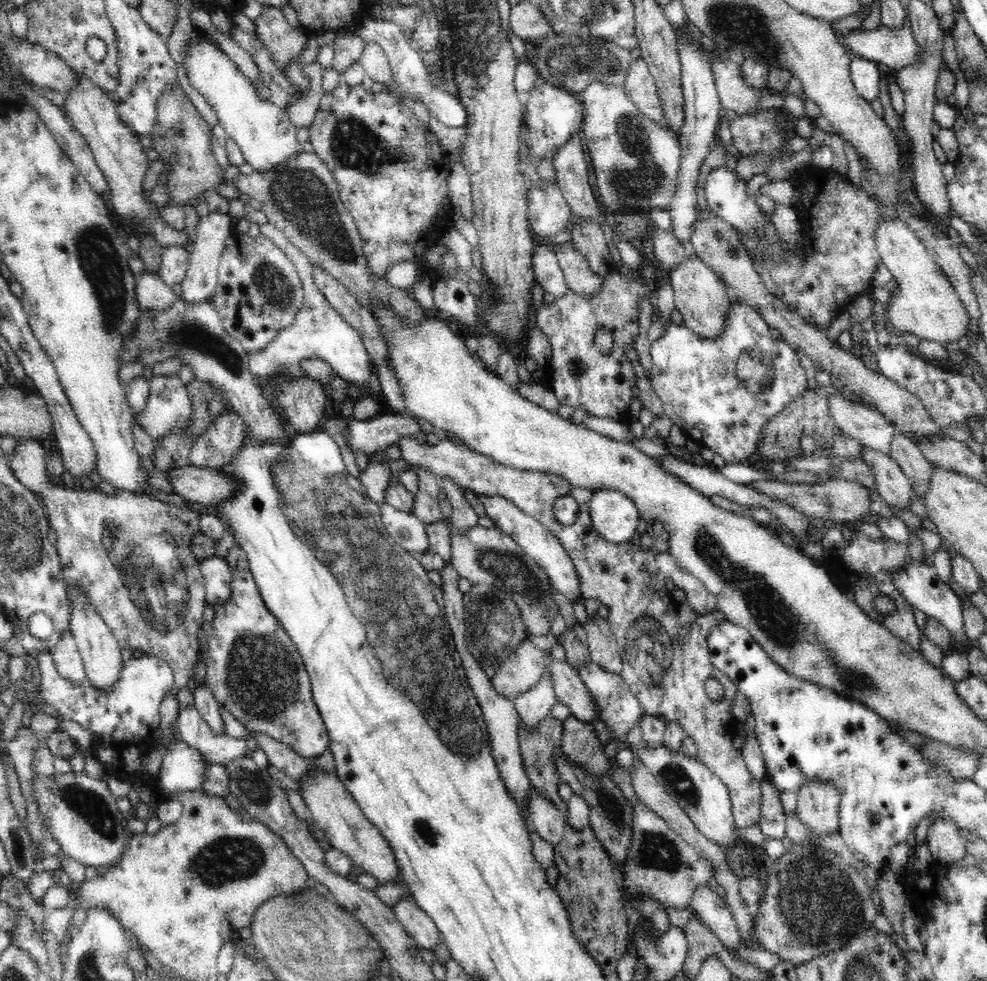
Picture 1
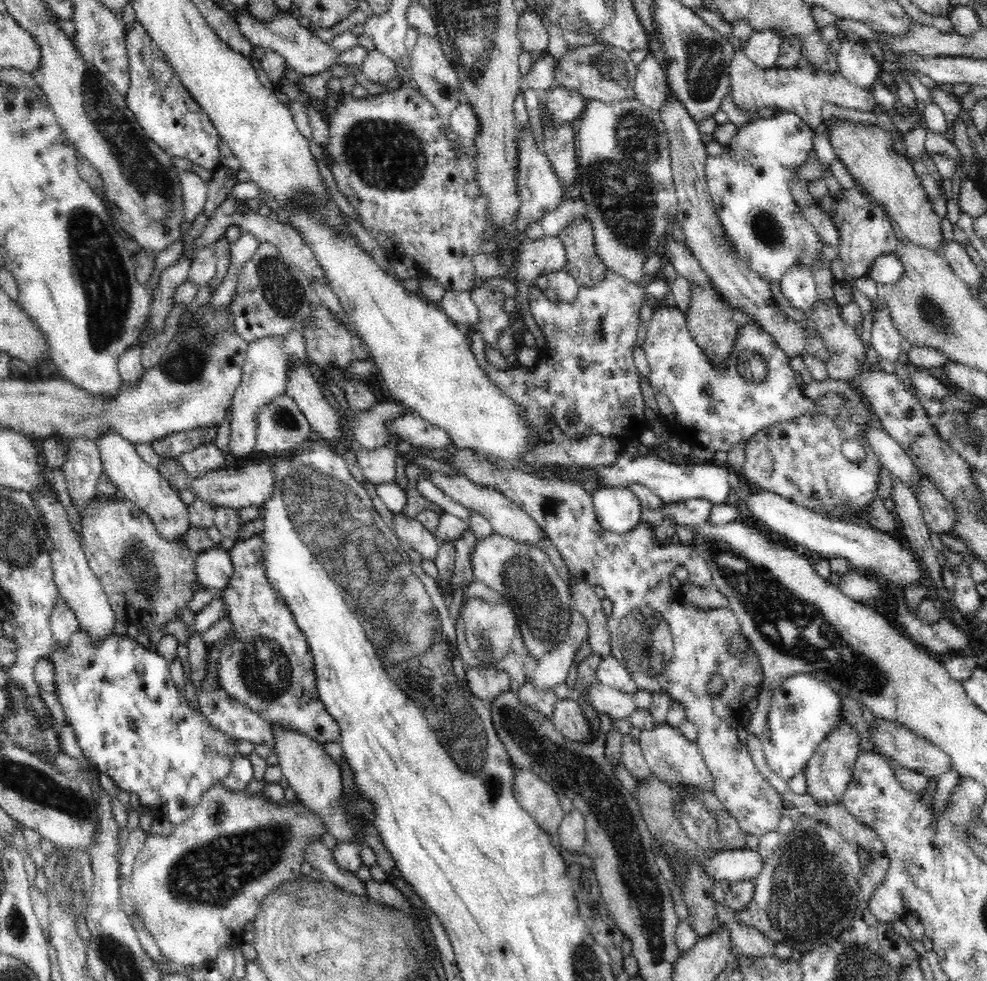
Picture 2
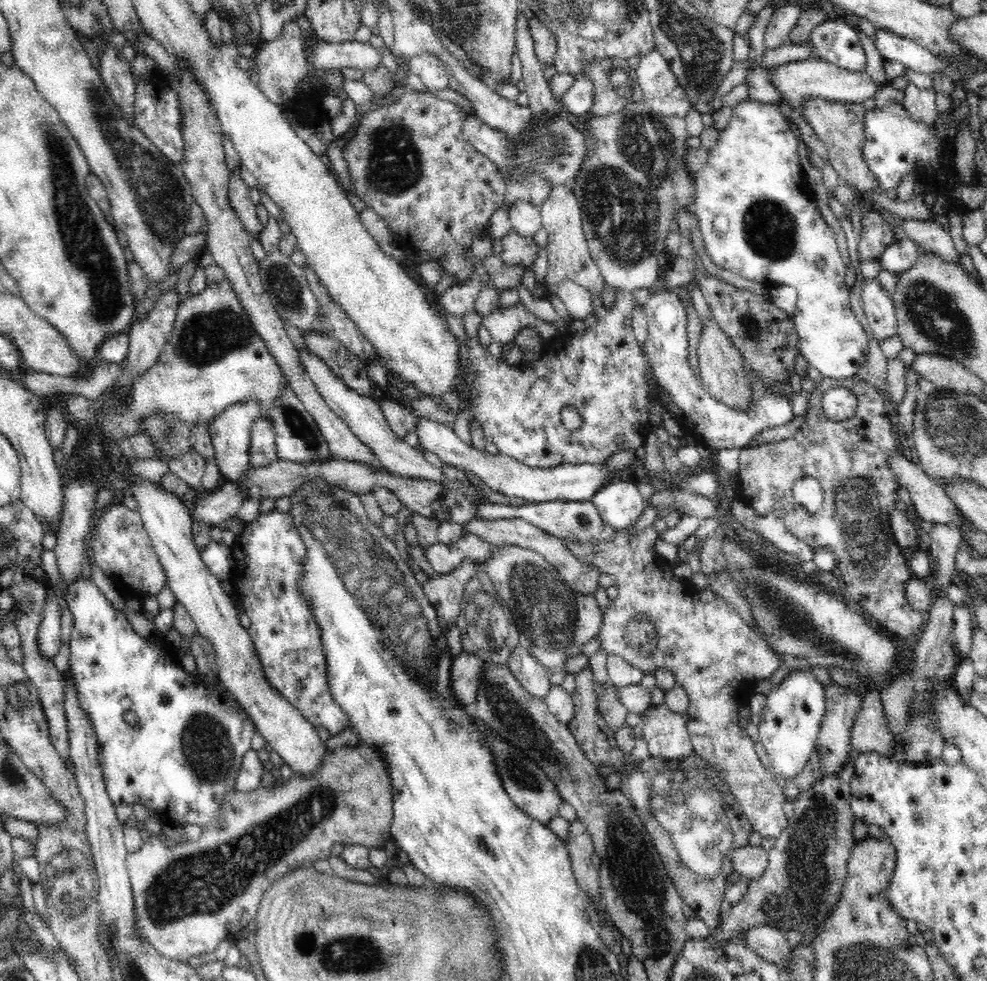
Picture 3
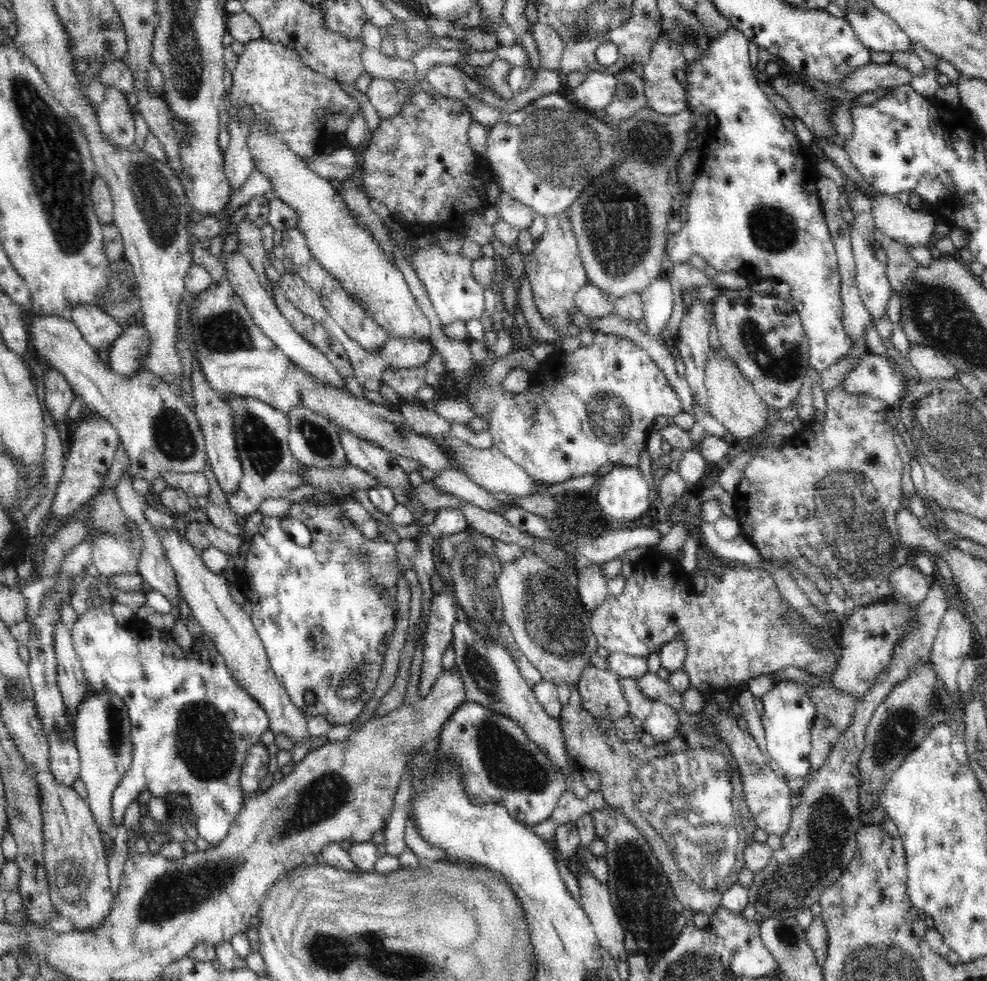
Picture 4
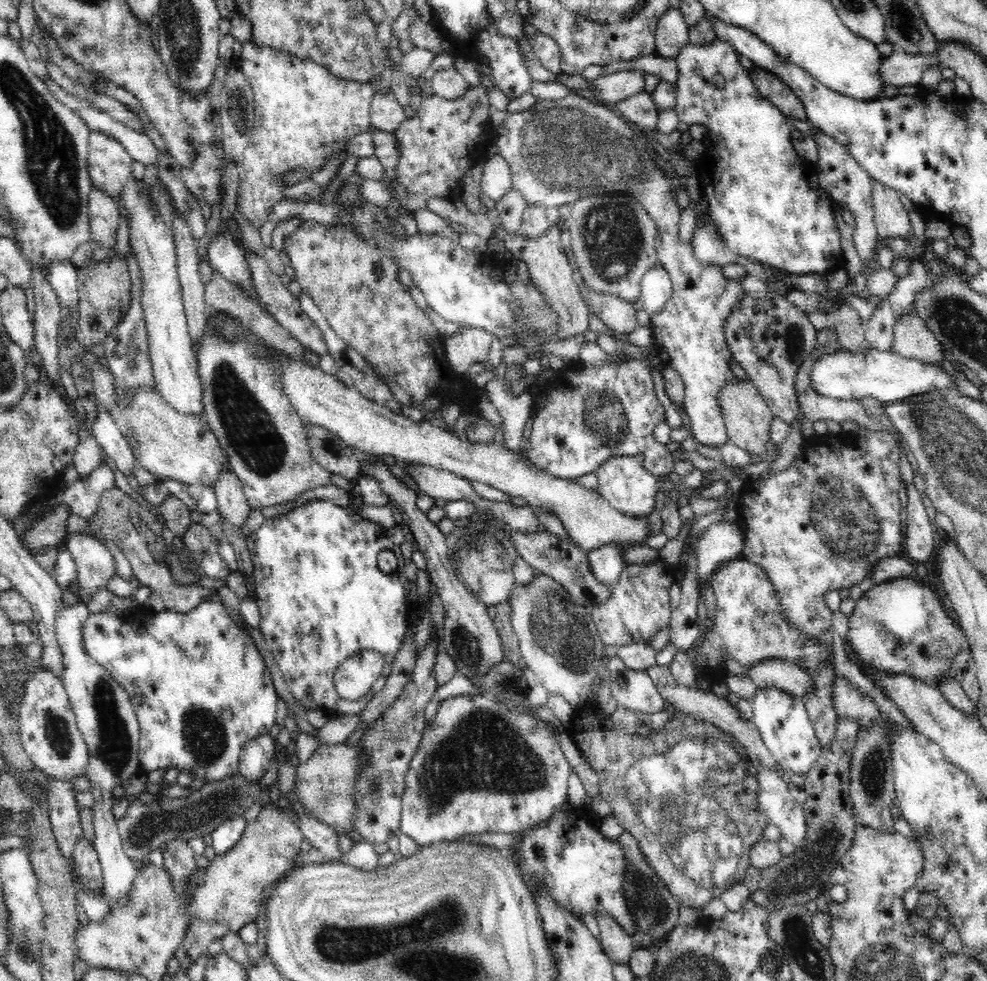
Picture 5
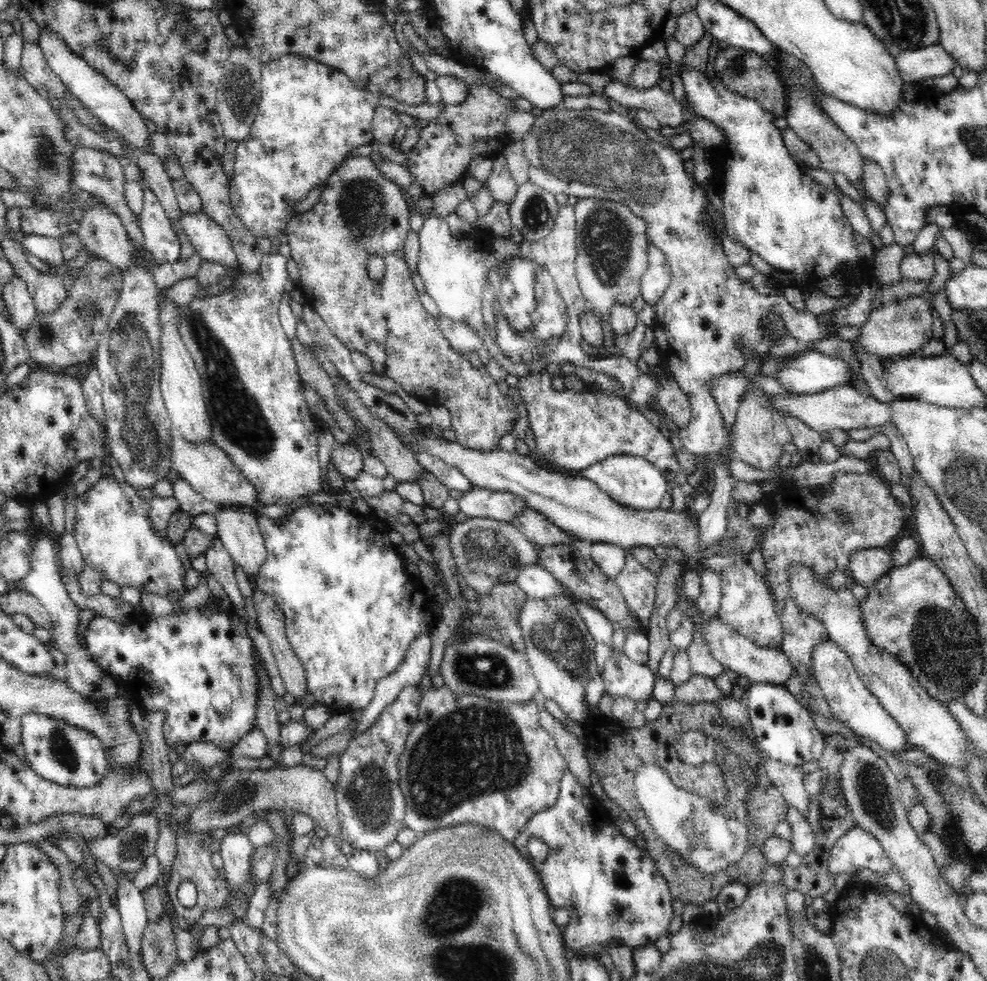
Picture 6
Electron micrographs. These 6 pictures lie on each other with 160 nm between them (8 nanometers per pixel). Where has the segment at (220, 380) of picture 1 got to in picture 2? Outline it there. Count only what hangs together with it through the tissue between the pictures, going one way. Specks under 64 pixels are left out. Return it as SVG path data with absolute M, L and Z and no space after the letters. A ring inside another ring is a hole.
M285 392L279 394L274 400L270 401L260 409L253 420L257 432L254 434L254 451L257 455L286 455L292 453L298 445L310 440L314 434L306 415L302 413L296 401Z

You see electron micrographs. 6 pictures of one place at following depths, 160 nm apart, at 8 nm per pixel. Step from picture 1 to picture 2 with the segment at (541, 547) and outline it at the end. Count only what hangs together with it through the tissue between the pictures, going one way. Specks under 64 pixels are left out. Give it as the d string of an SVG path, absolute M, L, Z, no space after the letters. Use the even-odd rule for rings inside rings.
M428 471L428 479L455 502L466 506L468 509L474 509L485 519L488 519L495 534L535 547L540 541L544 540L546 533L540 529L538 523L497 490L475 484L464 476L446 476L446 474L436 471L432 471L432 474Z

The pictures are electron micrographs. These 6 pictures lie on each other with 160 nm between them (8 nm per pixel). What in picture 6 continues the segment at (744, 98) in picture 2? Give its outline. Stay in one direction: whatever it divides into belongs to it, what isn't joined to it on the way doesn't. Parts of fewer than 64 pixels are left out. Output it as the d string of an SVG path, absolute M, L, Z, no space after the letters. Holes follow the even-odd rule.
M938 43L919 50L901 50L895 60L902 81L911 83L918 83L928 76L946 76L957 66Z

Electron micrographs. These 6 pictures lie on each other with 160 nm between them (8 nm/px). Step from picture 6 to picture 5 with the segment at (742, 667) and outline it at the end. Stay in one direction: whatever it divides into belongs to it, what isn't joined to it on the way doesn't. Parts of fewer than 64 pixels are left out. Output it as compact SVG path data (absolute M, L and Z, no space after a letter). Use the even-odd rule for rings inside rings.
M780 659L764 660L745 674L753 680L758 689L774 687L792 693L802 700L818 690L818 684L815 684L815 680L812 680L802 667L793 666L792 663Z

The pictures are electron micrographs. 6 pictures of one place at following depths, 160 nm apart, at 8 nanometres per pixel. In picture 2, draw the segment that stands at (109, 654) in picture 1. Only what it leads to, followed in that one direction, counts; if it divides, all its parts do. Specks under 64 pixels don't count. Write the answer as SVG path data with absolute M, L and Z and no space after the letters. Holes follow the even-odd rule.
M47 489L42 493L32 495L32 501L36 502L37 509L43 516L44 525L48 528L49 538L53 542L53 551L51 552L51 565L53 568L53 579L57 585L61 599L65 601L78 626L80 632L89 636L91 648L98 648L104 640L108 640L114 628L115 616L109 605L107 597L97 582L96 575L88 566L88 559L85 558L76 536L70 528L70 523L66 519L66 513L62 502L58 500L58 494L54 495L54 489Z

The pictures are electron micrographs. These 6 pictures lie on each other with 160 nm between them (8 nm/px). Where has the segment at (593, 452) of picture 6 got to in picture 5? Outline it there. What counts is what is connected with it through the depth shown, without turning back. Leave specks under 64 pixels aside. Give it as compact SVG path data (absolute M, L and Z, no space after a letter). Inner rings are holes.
M630 358L628 364L626 364L626 362L618 362L618 364L614 364L614 366L588 368L588 370L584 370L584 372L566 372L566 374L562 374L562 376L564 376L564 380L566 380L566 390L564 390L564 384L554 384L554 386L548 390L548 402L546 402L546 406L534 416L534 420L532 420L532 436L528 438L528 442L524 442L524 452L526 452L526 456L530 458L530 462L534 464L534 467L532 467L534 471L540 471L540 473L544 473L544 475L552 477L552 479L576 481L578 477L598 471L612 457L633 456L634 458L640 458L646 471L656 478L674 474L674 460L677 454L670 452L670 450L666 448L666 445L658 443L652 435L652 430L654 430L660 422L665 420L666 416L664 416L662 404L660 404L658 398L656 398L654 382L652 382L652 376L650 376L648 367L644 362Z

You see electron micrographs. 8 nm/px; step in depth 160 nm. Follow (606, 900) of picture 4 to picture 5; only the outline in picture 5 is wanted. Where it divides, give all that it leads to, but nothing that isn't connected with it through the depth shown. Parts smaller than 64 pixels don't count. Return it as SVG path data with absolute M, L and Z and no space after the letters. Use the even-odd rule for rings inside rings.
M600 912L596 916L600 927L600 944L604 953L612 963L628 964L631 955L637 946L632 942L631 935L626 933L622 927L605 912Z

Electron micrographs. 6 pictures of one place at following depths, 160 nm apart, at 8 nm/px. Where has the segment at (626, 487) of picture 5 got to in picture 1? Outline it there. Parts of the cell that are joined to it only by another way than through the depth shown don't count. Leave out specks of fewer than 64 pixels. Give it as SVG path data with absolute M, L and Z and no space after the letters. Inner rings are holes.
M598 491L591 499L593 529L606 543L627 543L641 528L636 504L616 491Z

